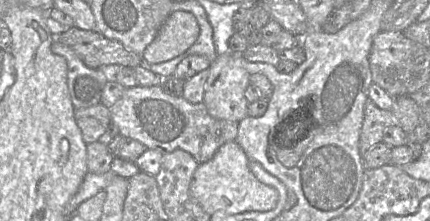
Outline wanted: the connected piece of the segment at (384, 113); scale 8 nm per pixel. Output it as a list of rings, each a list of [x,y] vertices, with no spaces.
[[[368,98],[359,140],[361,154],[365,154],[372,146],[382,142],[384,131],[395,123],[392,110],[382,110]]]

